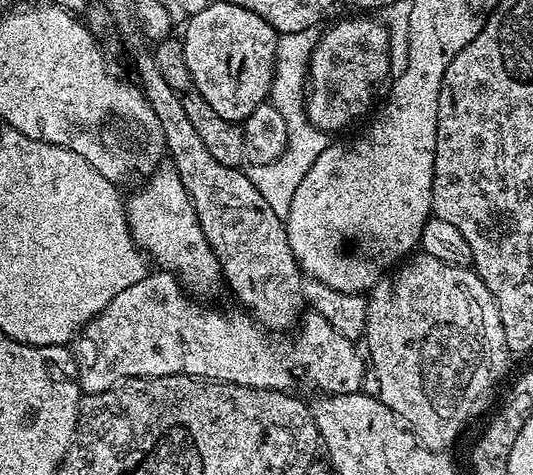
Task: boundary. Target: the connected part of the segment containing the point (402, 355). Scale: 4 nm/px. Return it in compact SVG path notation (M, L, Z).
M420 253L402 261L396 269L380 278L374 284L373 289L368 291L365 308L367 324L363 335L363 346L365 342L364 349L367 351L367 362L371 367L372 381L373 378L377 381L376 397L381 399L382 404L404 423L417 437L417 441L422 442L428 450L448 451L450 449L448 446L464 432L465 425L475 421L489 405L491 405L490 407L494 405L493 393L496 392L497 385L504 380L505 373L509 370L511 351L507 344L507 336L503 332L503 320L499 320L499 308L495 304L491 292L487 292L487 284L483 284L483 280L476 270L470 267L447 264L445 261Z

